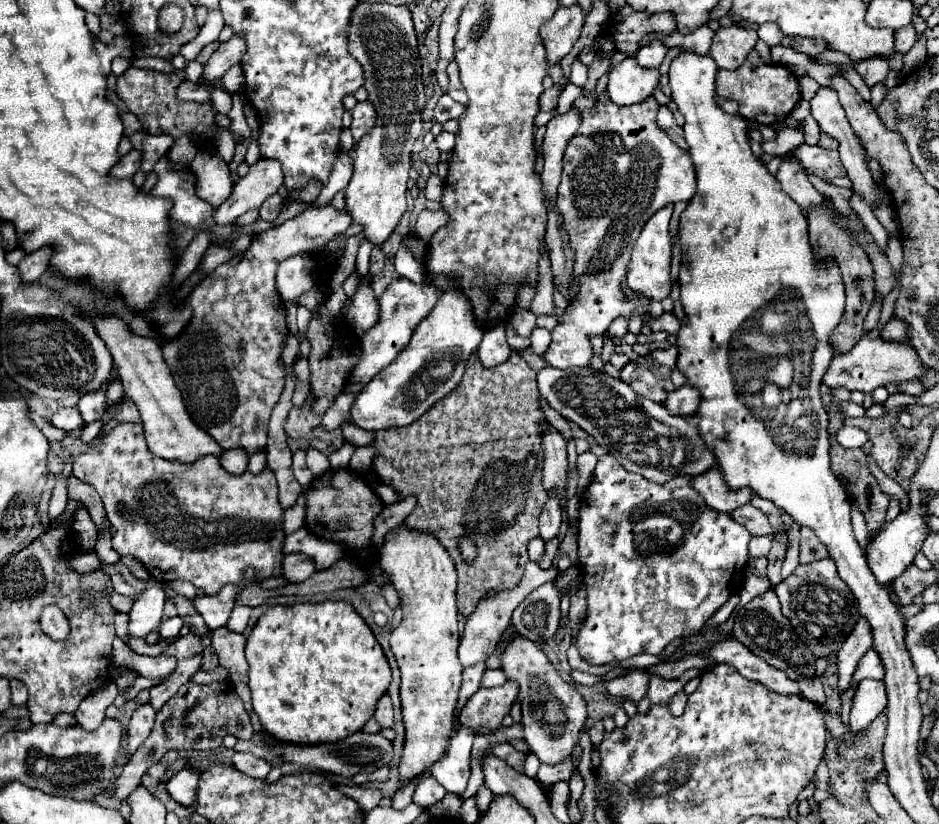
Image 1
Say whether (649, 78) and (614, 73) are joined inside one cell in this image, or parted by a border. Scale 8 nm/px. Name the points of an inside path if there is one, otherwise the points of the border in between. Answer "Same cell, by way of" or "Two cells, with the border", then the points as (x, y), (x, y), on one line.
Same cell, by way of (631, 87)

